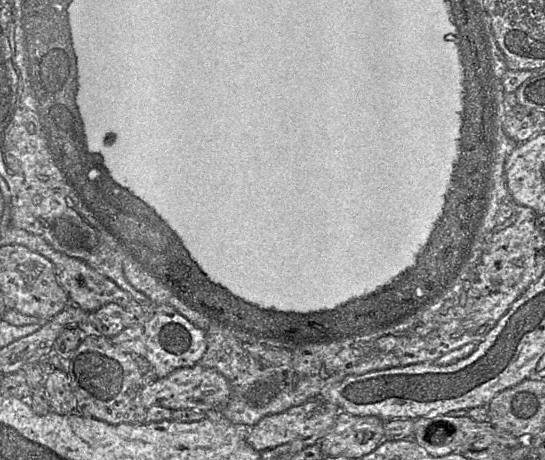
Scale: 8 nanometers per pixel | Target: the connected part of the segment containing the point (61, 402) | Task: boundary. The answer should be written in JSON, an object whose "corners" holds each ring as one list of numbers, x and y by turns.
{"corners":[[54,369,46,376,44,387,52,412,59,415,76,412,76,399,71,390,68,376,64,371]]}

